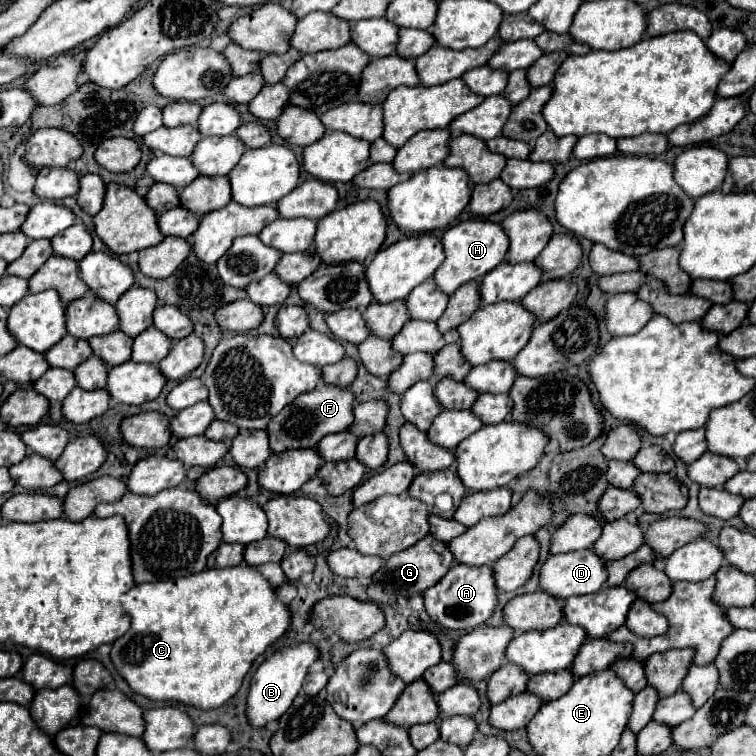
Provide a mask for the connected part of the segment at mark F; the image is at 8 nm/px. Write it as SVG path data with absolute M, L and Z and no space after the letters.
M319 386L315 392L305 392L299 400L293 400L287 408L283 408L277 416L271 418L267 426L269 446L273 452L297 450L297 448L315 448L323 436L345 432L353 424L353 394L349 388L337 386Z

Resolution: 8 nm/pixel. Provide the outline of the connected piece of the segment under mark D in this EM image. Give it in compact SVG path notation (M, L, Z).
M591 548L549 556L539 570L539 590L559 600L599 592L605 580L605 562L599 560Z

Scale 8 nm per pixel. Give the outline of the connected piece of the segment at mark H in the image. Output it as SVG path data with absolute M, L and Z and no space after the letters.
M465 220L459 222L455 226L451 226L445 234L443 234L443 252L445 252L445 260L443 264L435 270L433 274L433 282L435 286L451 296L461 284L467 284L471 280L479 280L483 278L487 272L491 272L497 264L503 262L507 248L509 248L509 238L503 232L503 228L495 222L487 222L487 220Z

